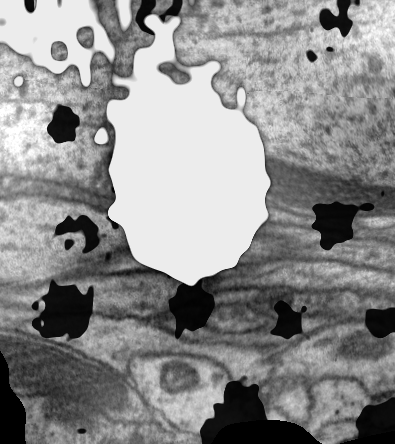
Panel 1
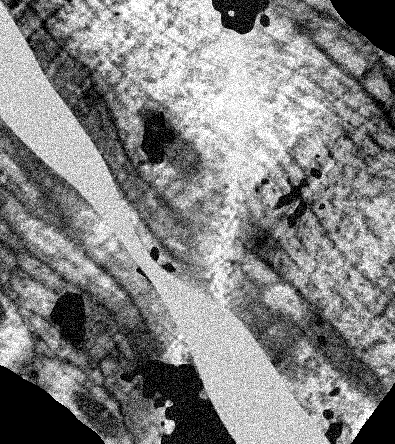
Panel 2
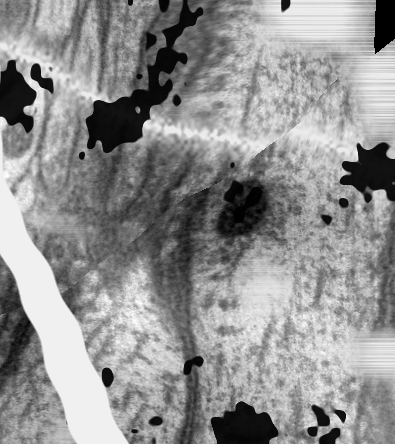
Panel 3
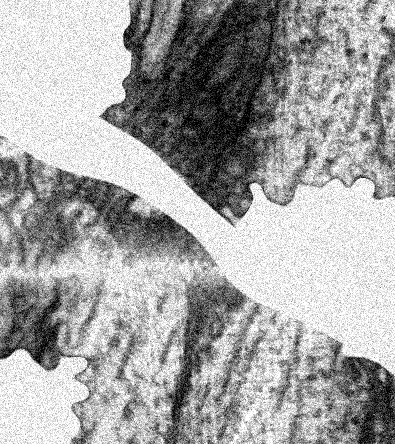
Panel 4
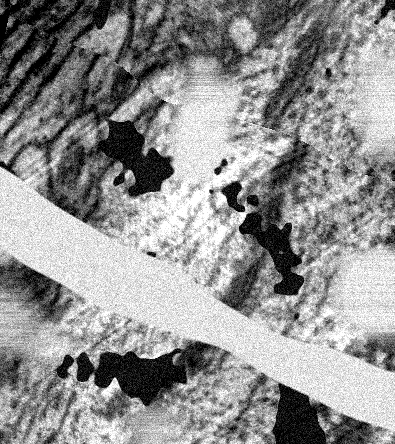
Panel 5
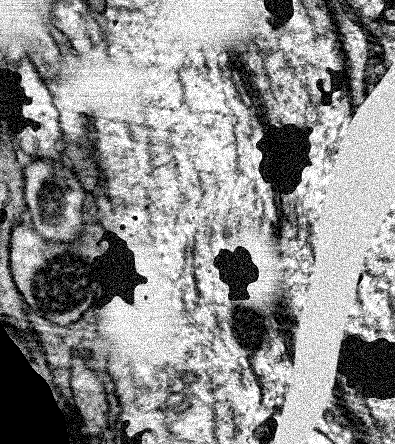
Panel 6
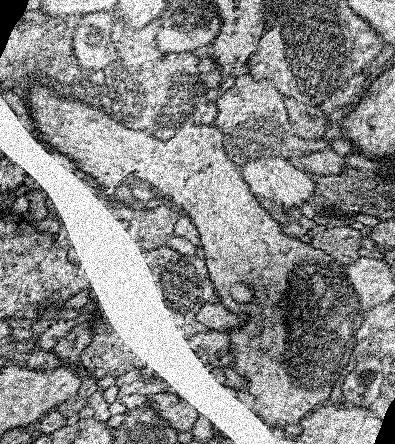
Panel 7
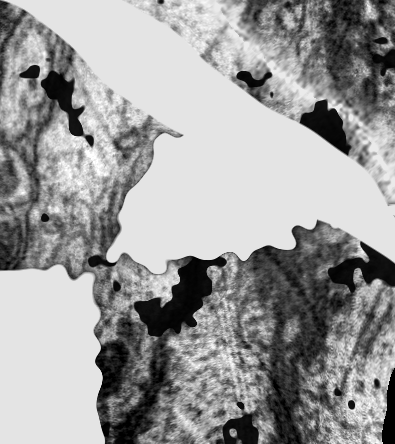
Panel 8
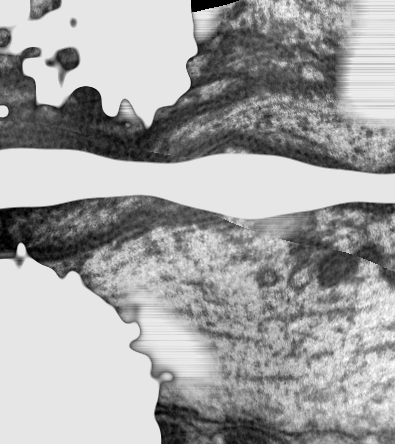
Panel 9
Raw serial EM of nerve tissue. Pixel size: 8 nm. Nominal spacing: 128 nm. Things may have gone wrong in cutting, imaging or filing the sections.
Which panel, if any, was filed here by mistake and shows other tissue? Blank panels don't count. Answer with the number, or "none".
7

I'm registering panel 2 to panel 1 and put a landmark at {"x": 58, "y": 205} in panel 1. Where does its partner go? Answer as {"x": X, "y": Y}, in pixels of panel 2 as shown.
{"x": 71, "y": 94}

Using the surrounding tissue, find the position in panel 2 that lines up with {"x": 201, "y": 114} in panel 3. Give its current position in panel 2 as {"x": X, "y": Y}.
{"x": 134, "y": 107}

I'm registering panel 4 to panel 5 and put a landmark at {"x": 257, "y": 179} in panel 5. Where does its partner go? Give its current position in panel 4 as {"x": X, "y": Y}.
{"x": 208, "y": 182}

